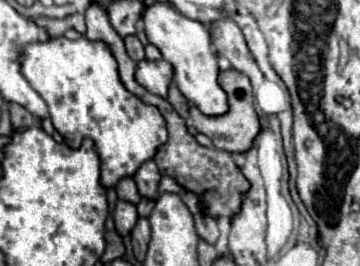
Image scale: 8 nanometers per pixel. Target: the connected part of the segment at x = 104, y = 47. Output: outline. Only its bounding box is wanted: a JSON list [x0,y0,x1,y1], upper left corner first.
[20,36,168,190]

